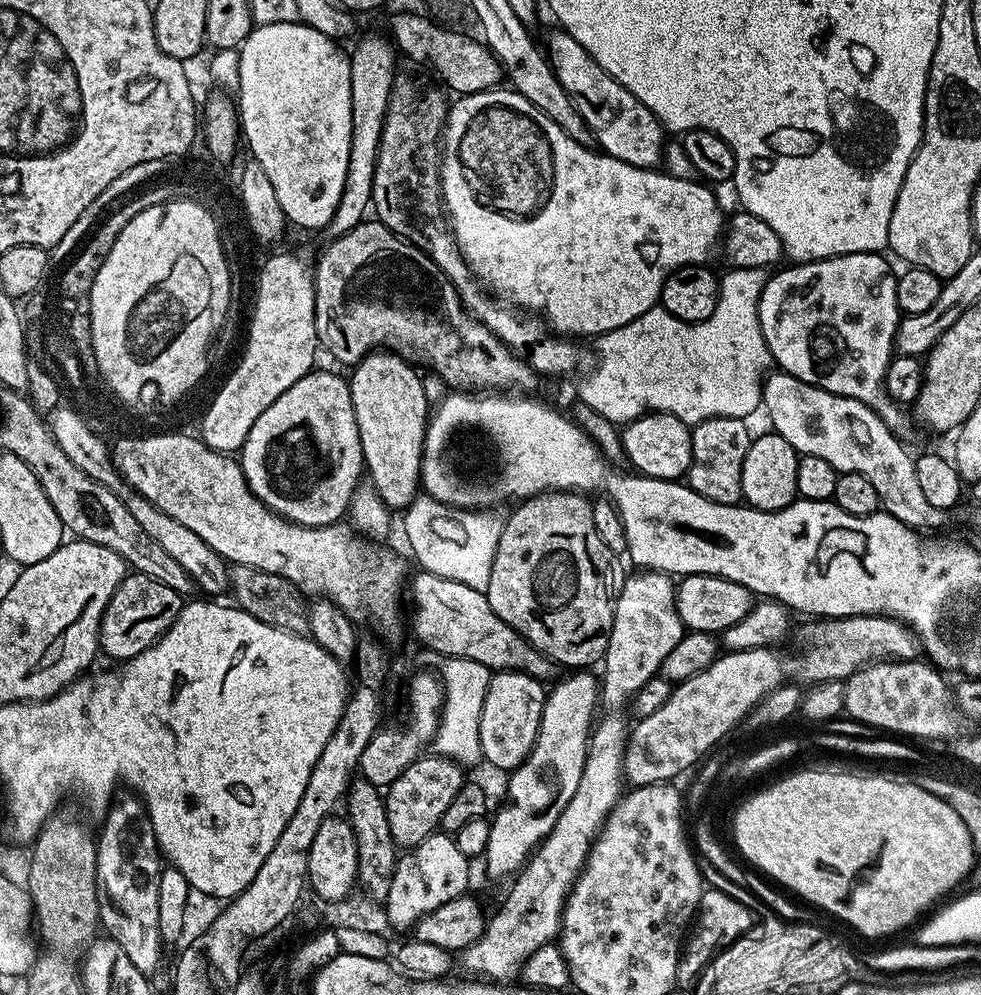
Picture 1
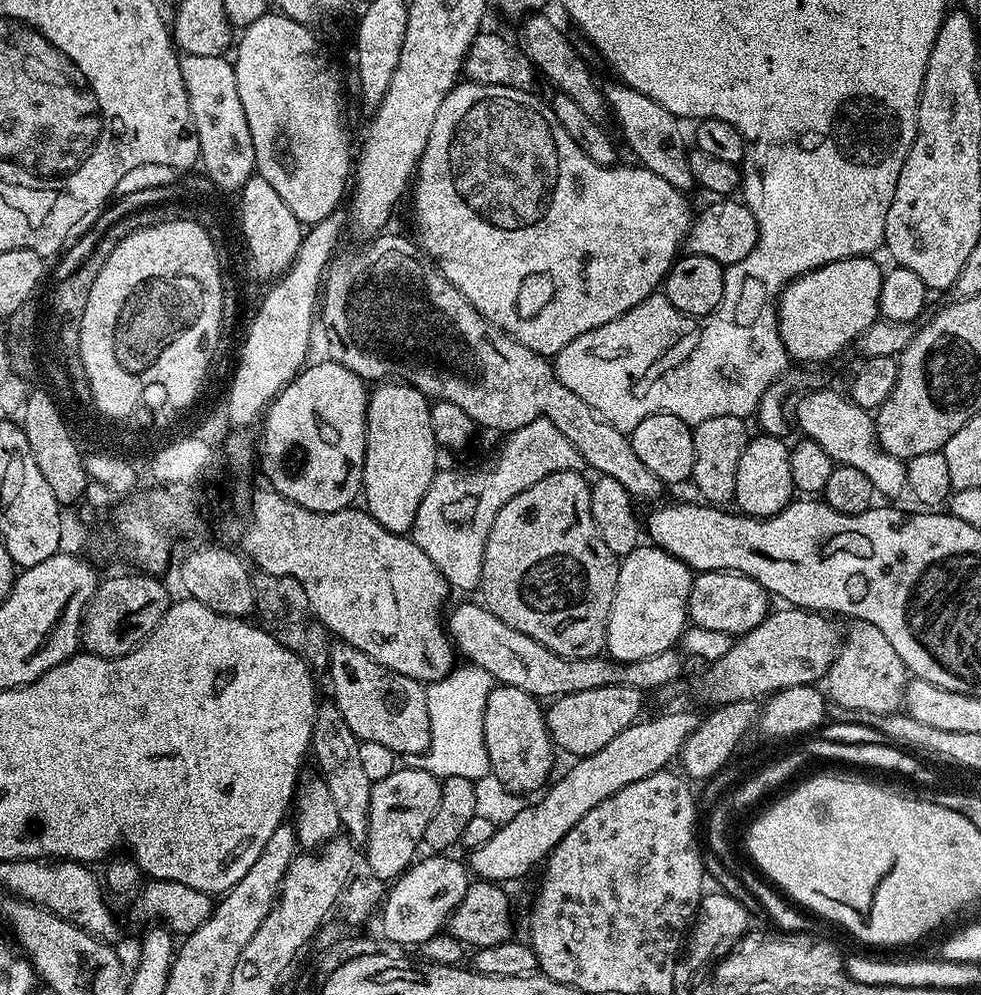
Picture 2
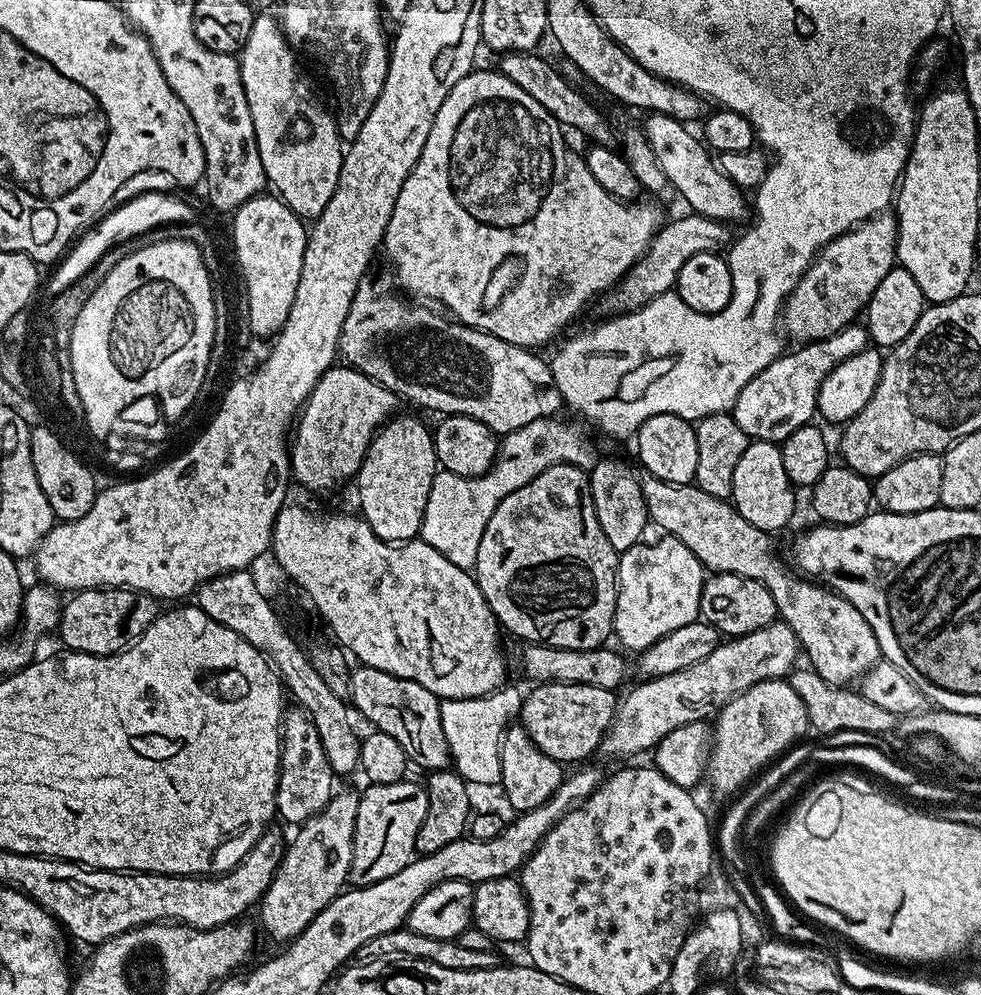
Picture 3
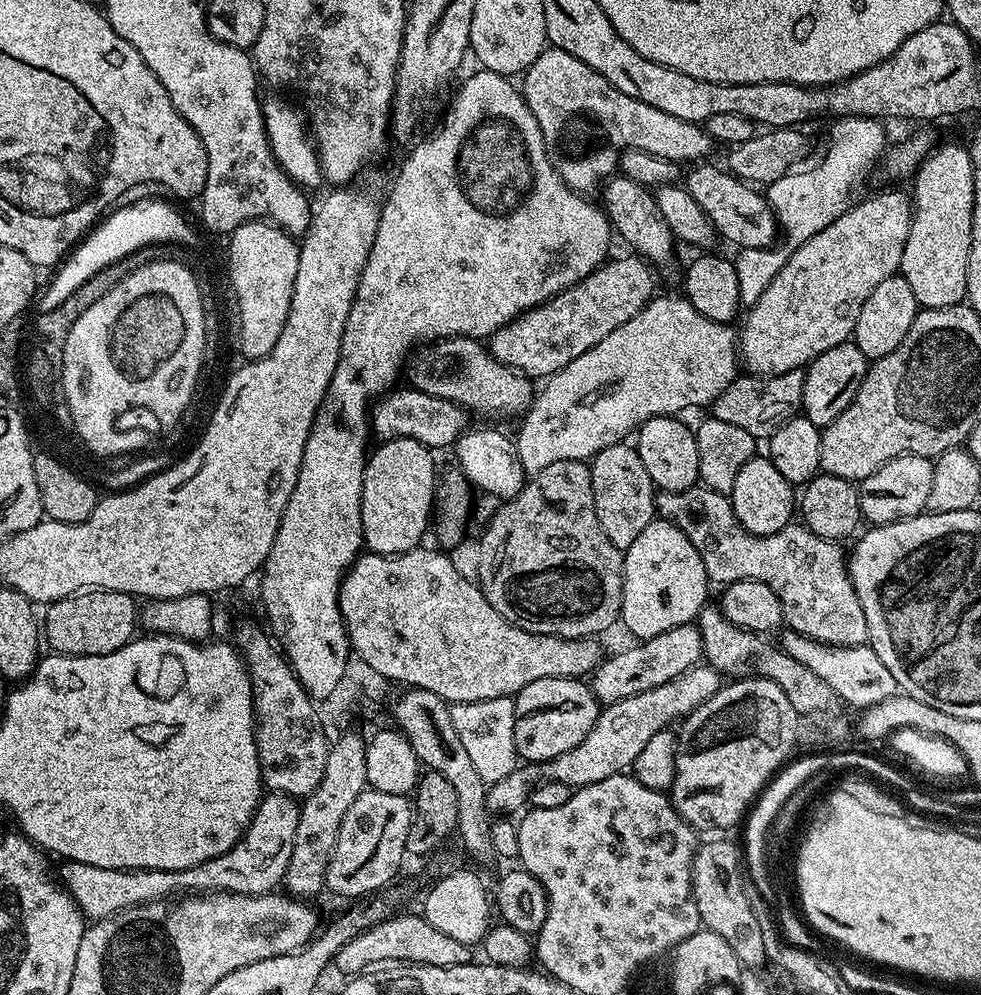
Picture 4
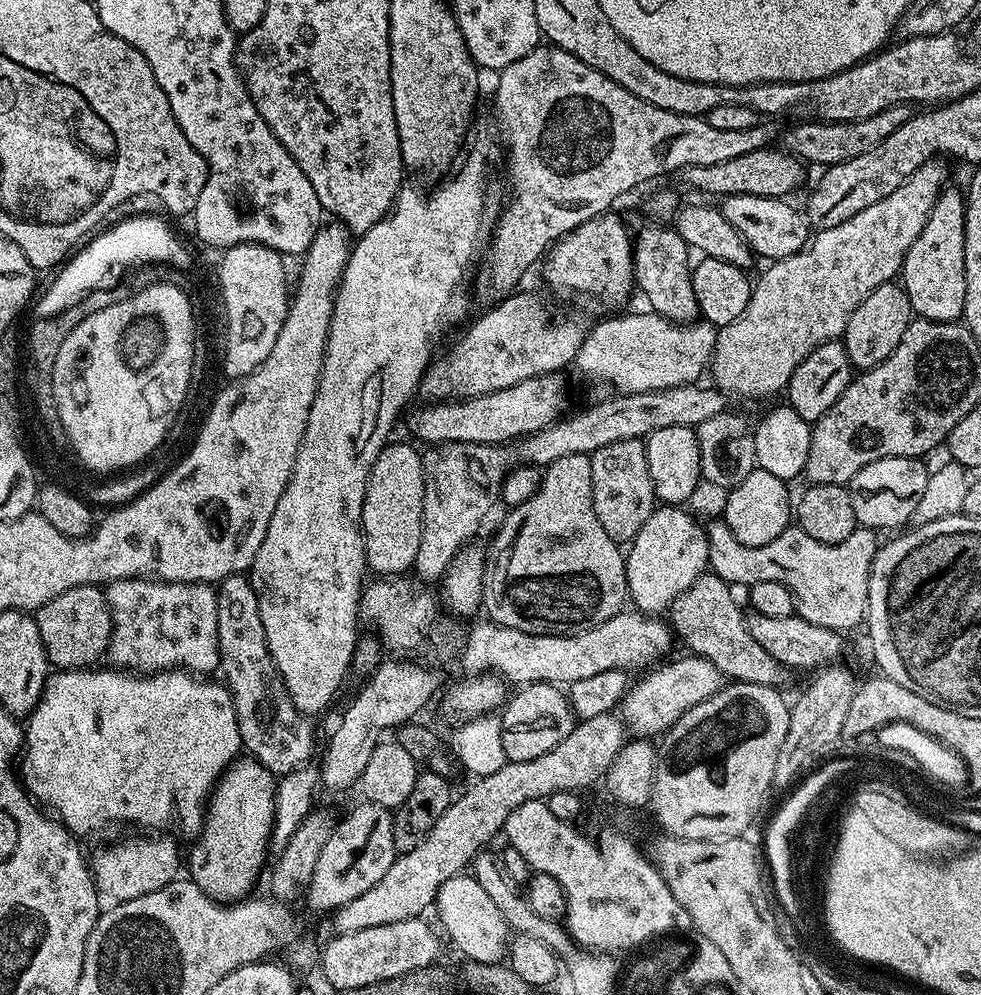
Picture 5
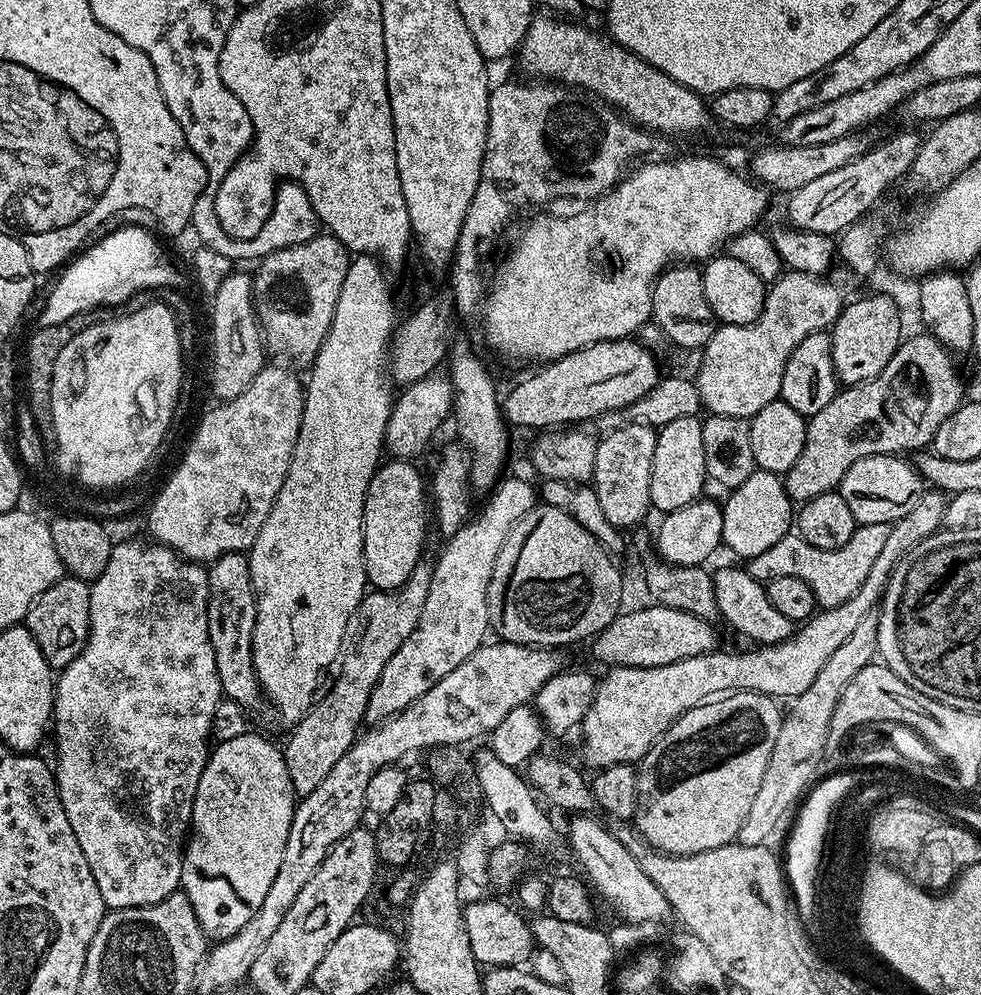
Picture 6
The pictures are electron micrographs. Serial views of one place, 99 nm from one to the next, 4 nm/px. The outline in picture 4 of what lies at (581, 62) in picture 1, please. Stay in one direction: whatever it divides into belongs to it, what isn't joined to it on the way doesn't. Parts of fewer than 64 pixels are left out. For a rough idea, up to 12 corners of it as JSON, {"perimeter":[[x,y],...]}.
{"perimeter":[[712,162],[686,172],[688,193],[737,249],[769,248],[767,197]]}

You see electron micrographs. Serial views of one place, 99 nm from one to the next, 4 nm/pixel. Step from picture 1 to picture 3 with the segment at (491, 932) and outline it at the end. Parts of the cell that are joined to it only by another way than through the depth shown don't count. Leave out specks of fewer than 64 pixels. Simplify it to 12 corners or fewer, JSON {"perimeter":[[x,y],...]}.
{"perimeter":[[665,535],[619,553],[612,630],[639,654],[700,619],[704,563]]}

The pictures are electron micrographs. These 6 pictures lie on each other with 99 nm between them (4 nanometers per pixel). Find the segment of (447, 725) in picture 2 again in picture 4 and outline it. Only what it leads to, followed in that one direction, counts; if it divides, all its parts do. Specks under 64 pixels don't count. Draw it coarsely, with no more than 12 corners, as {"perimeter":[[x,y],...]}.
{"perimeter":[[513,697],[451,705],[486,782],[516,771]]}

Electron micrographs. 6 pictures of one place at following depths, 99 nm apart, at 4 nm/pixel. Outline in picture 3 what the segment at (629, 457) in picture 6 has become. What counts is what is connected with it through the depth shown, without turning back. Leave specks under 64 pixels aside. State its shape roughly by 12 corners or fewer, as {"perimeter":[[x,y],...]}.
{"perimeter":[[620,460],[588,472],[598,526],[619,554],[649,527],[640,477]]}

